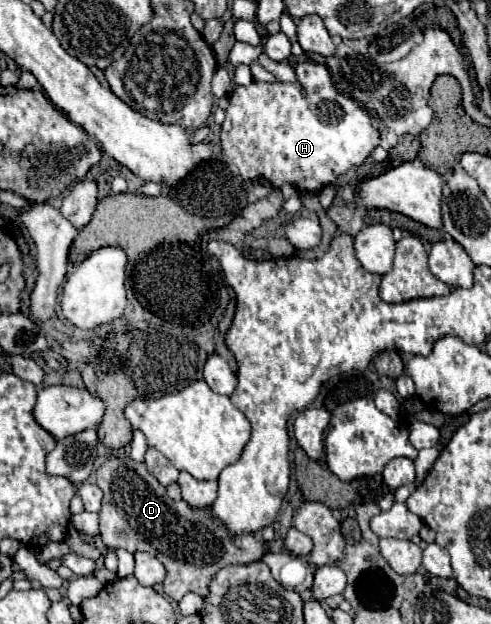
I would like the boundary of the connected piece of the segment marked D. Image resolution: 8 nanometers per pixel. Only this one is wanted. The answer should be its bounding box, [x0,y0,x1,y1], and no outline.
[95,458,269,602]

